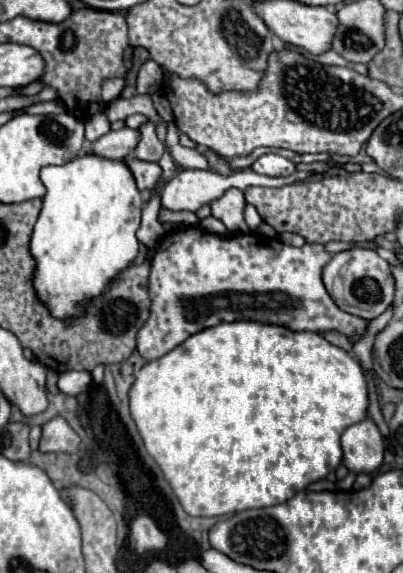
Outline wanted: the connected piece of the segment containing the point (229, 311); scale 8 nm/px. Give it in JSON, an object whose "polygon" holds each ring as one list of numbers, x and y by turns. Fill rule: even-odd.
{"polygon":[[191,227,177,233,171,233,161,239,157,253,151,261,151,277,149,277,149,295,153,301,151,317,137,333,137,351,143,359,153,361,177,345,181,345,189,335,199,333,207,327,217,325,217,321,263,321,271,323,277,319,279,313,291,315,291,321,287,323,293,331,337,331,349,337,353,343,359,341,365,333,371,321,363,321,363,317,355,317,335,305,335,301,329,297,329,293,323,287,321,281,321,269,331,261,331,253,325,249,325,245,317,243,305,243,303,247,291,247,279,241,277,237,263,237,257,233,243,233,243,235,231,235,223,237]]}

